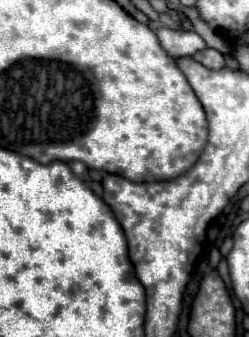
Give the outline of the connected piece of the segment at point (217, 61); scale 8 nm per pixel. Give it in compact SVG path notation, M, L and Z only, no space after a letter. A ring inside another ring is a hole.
M207 48L207 50L201 50L201 52L195 52L193 54L193 60L197 60L199 64L203 64L205 68L211 68L211 70L219 70L225 66L225 60L223 60L223 54L213 50L213 48Z

